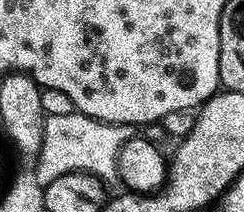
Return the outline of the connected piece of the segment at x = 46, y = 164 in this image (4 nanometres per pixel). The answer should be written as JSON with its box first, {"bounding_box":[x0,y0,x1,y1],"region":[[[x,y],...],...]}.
{"bounding_box":[36,112,134,187],"region":[[[79,112],[72,114],[49,113],[44,119],[44,139],[40,149],[40,159],[36,161],[36,182],[41,187],[58,180],[66,172],[82,172],[93,178],[110,180],[116,178],[118,152],[126,140],[134,136],[131,126],[119,126],[113,122],[100,122]]]}

